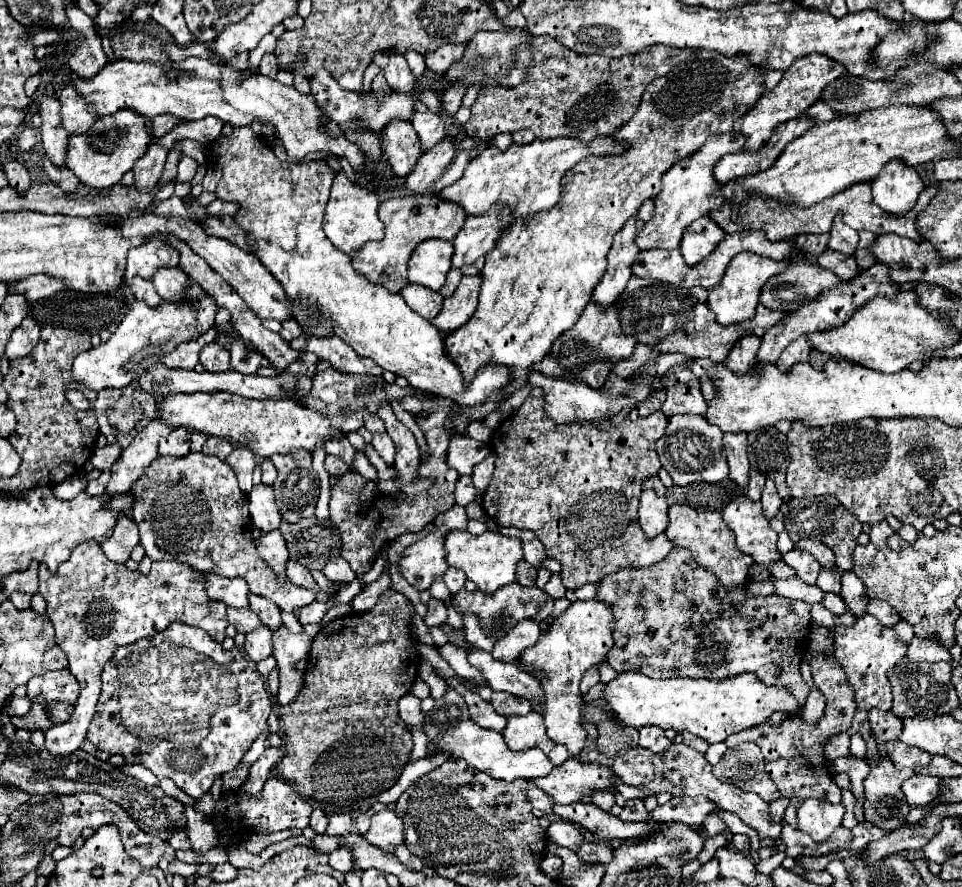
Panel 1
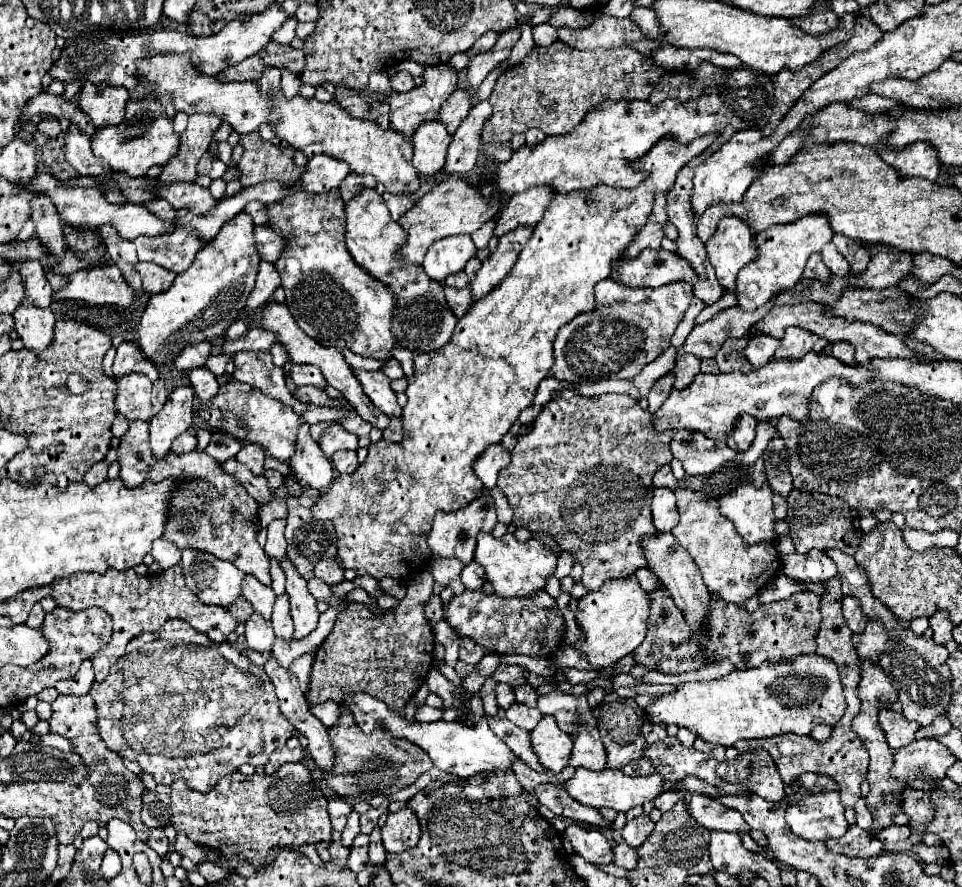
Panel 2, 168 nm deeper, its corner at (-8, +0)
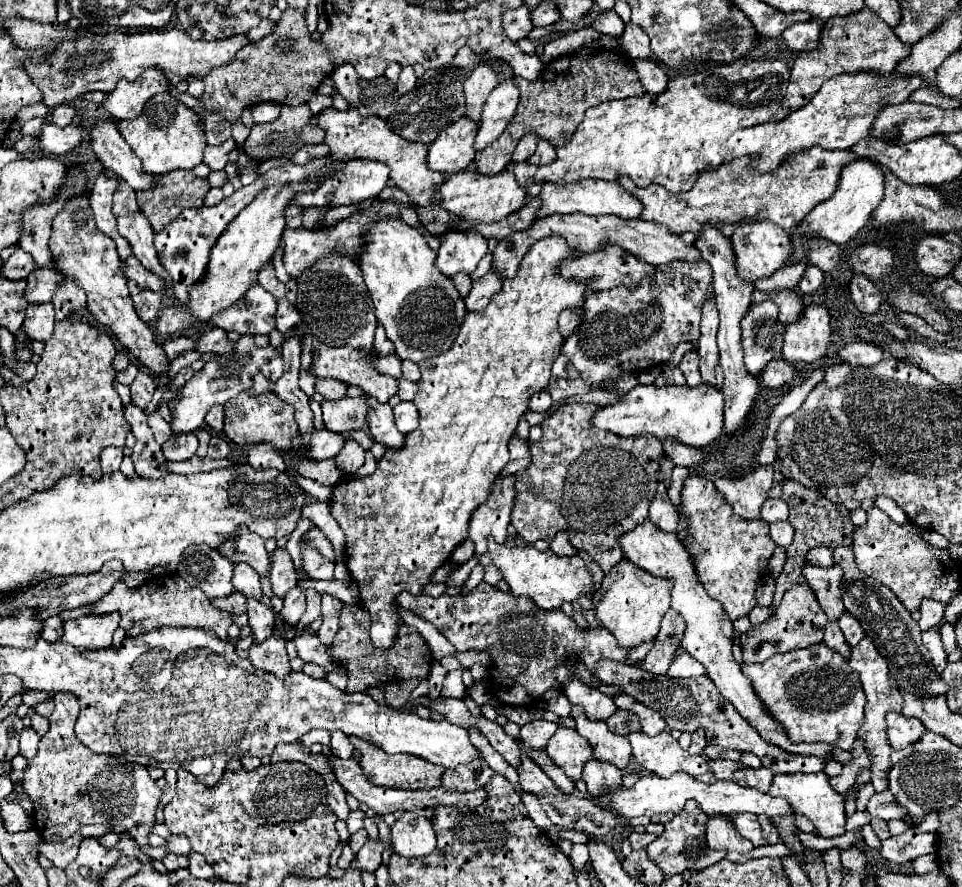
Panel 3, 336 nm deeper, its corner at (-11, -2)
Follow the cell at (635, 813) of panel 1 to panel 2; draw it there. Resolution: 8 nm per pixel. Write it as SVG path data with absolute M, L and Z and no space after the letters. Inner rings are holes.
M640 815L638 819L626 823L626 827L622 829L622 837L624 837L624 841L628 845L640 847L646 841L646 837L652 833L652 829L654 829L654 823L650 821L650 817L648 815Z

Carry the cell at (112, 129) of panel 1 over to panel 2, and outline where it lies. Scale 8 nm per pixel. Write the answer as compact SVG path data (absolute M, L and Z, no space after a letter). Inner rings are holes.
M128 101L126 117L120 125L102 127L92 139L92 151L102 157L114 171L128 173L130 177L146 177L146 171L154 165L166 165L178 155L180 135L174 131L174 123L166 119L166 111L160 101Z

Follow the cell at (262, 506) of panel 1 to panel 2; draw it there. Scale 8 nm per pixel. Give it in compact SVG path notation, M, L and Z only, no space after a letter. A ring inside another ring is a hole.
M276 519L268 525L268 541L264 545L264 551L268 557L276 559L278 563L284 561L286 557L286 539L284 539L284 529L286 529L286 521L284 519Z

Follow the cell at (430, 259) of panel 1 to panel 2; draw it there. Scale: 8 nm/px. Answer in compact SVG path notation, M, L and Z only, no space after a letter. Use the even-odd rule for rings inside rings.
M456 235L456 237L446 237L442 241L436 241L428 249L422 265L430 279L442 283L448 275L462 271L472 257L476 257L476 245L472 237Z

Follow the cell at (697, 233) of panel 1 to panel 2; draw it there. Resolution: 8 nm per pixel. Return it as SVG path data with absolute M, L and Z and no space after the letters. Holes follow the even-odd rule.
M724 217L718 223L714 237L706 243L706 251L722 287L734 289L738 271L754 261L758 255L754 239L756 233L740 217Z

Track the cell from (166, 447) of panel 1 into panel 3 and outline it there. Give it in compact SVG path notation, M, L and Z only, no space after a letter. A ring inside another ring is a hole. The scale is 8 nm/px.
M189 433L189 435L173 435L163 445L163 455L169 461L185 461L185 459L193 457L195 451L197 451L197 435L195 433Z

